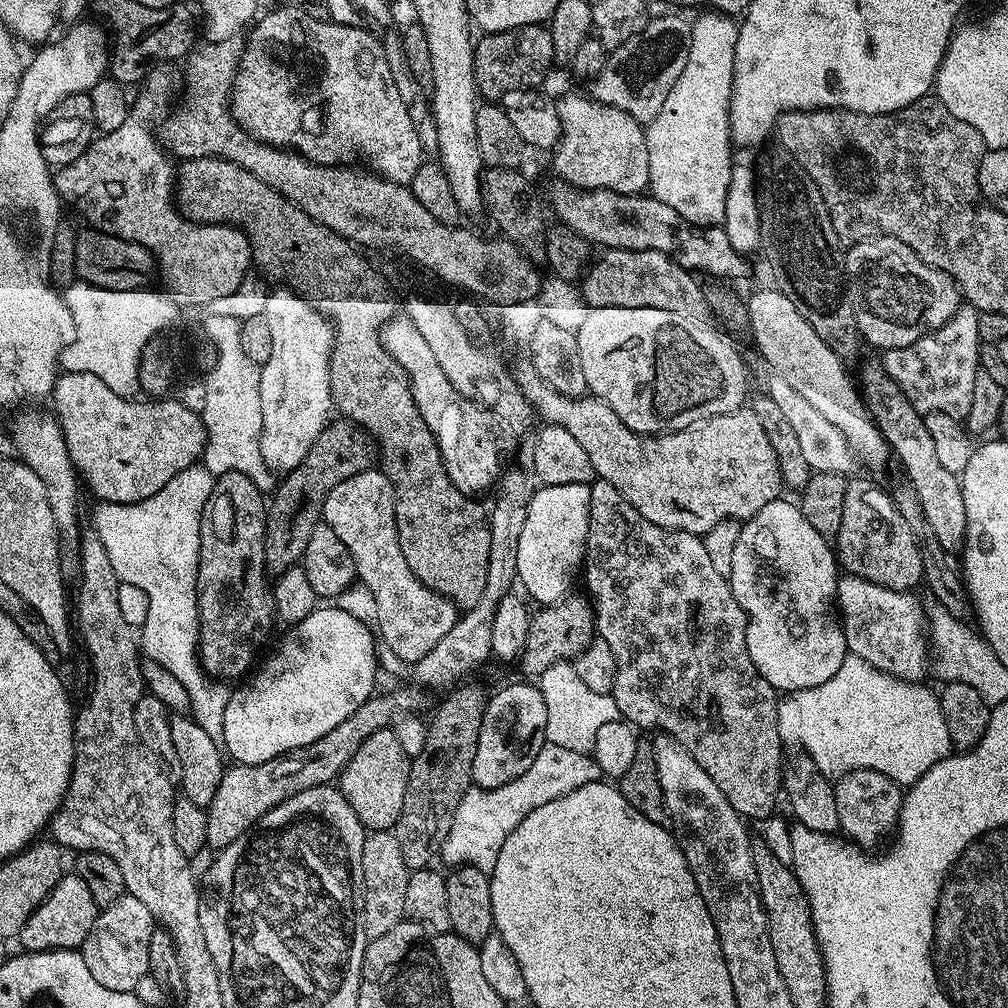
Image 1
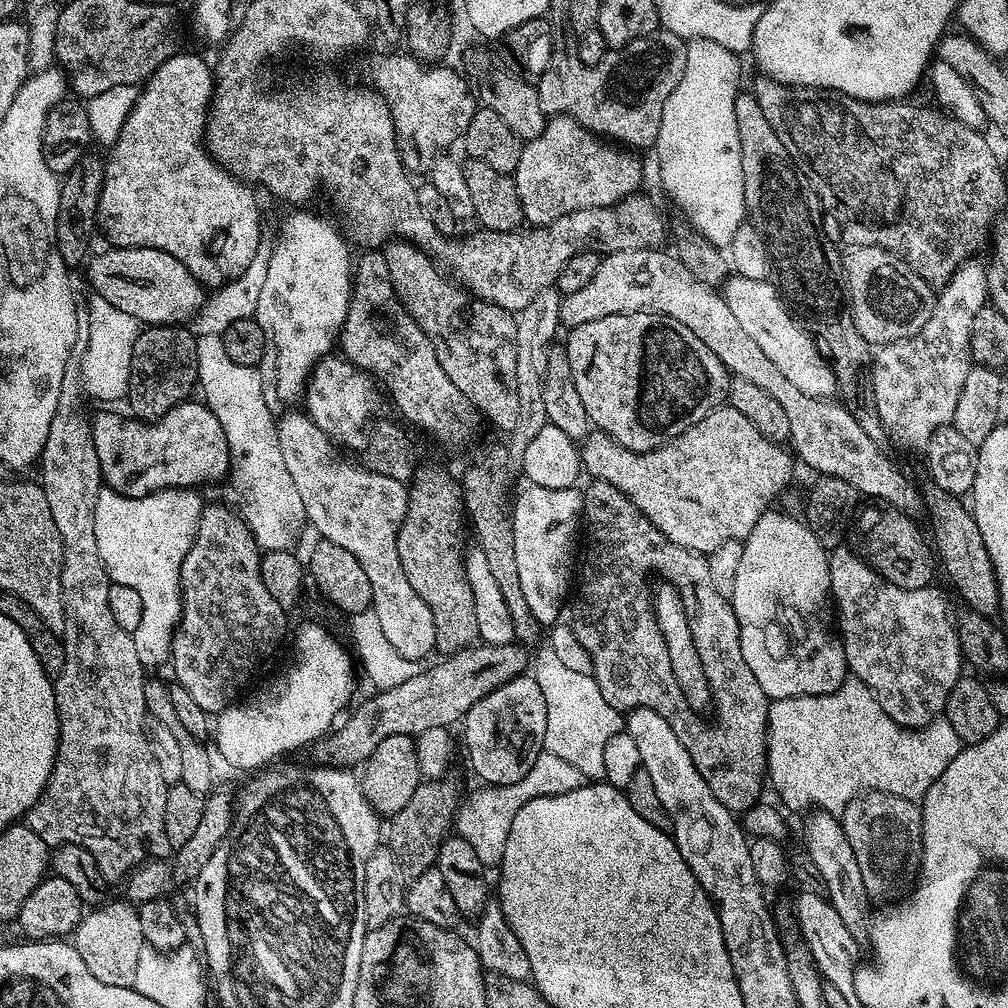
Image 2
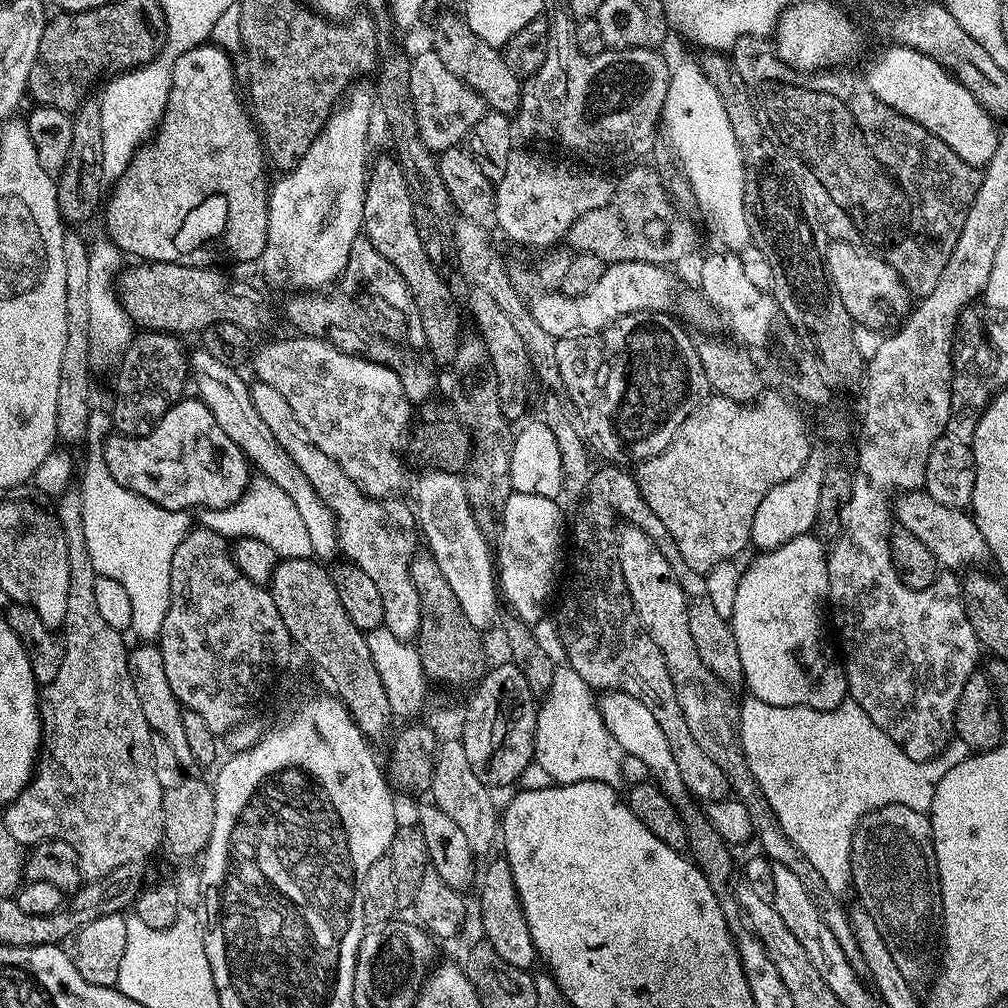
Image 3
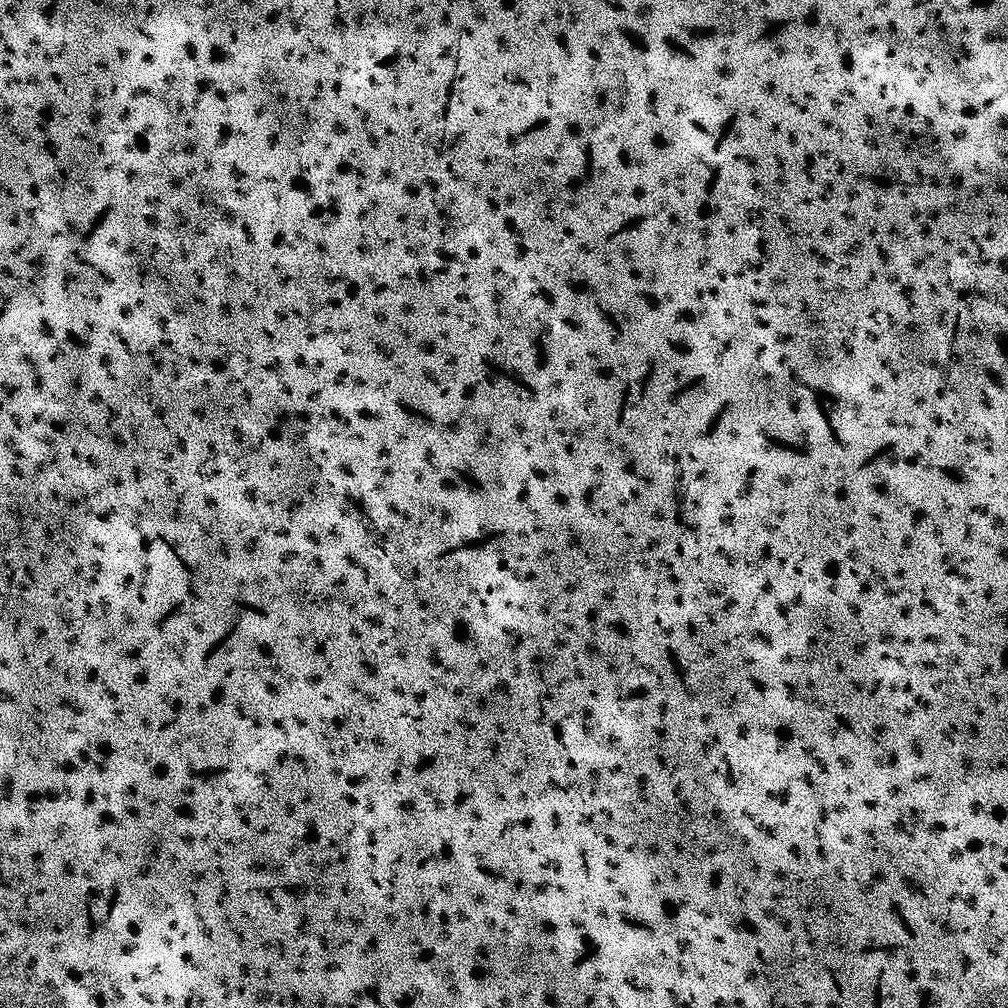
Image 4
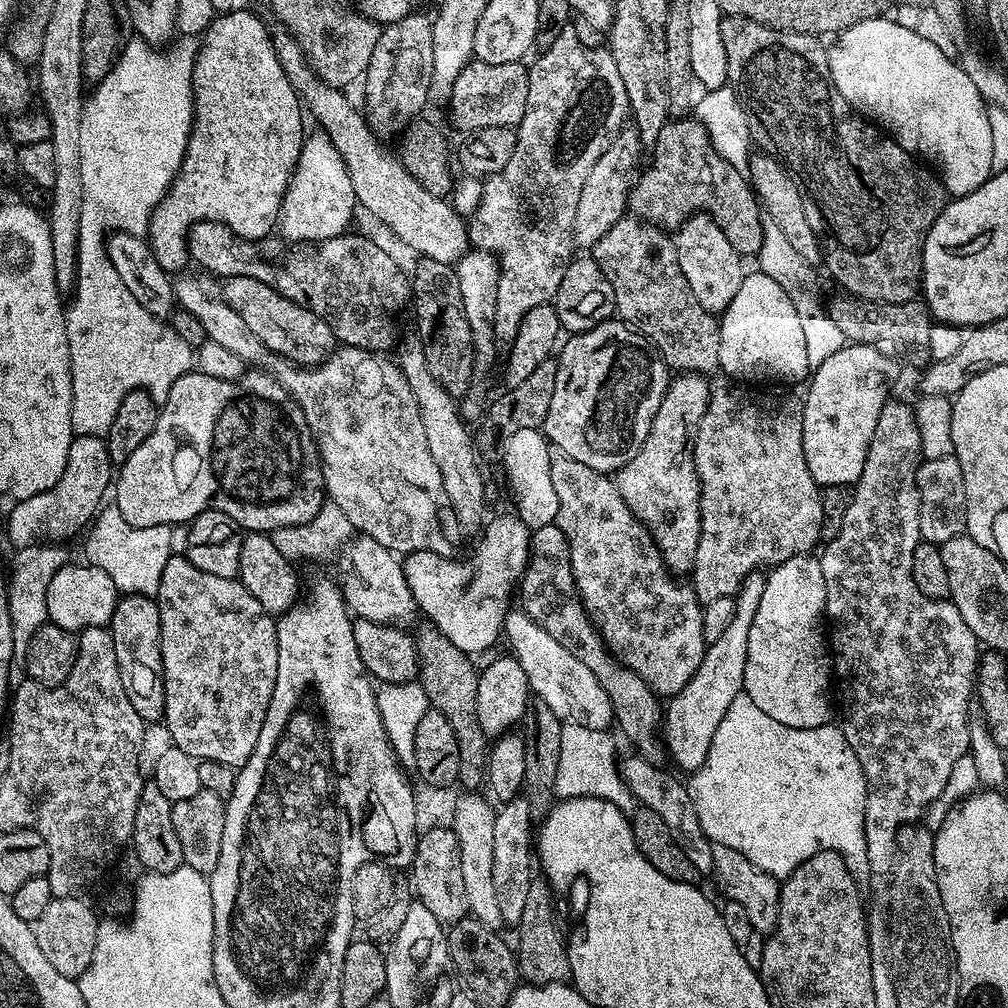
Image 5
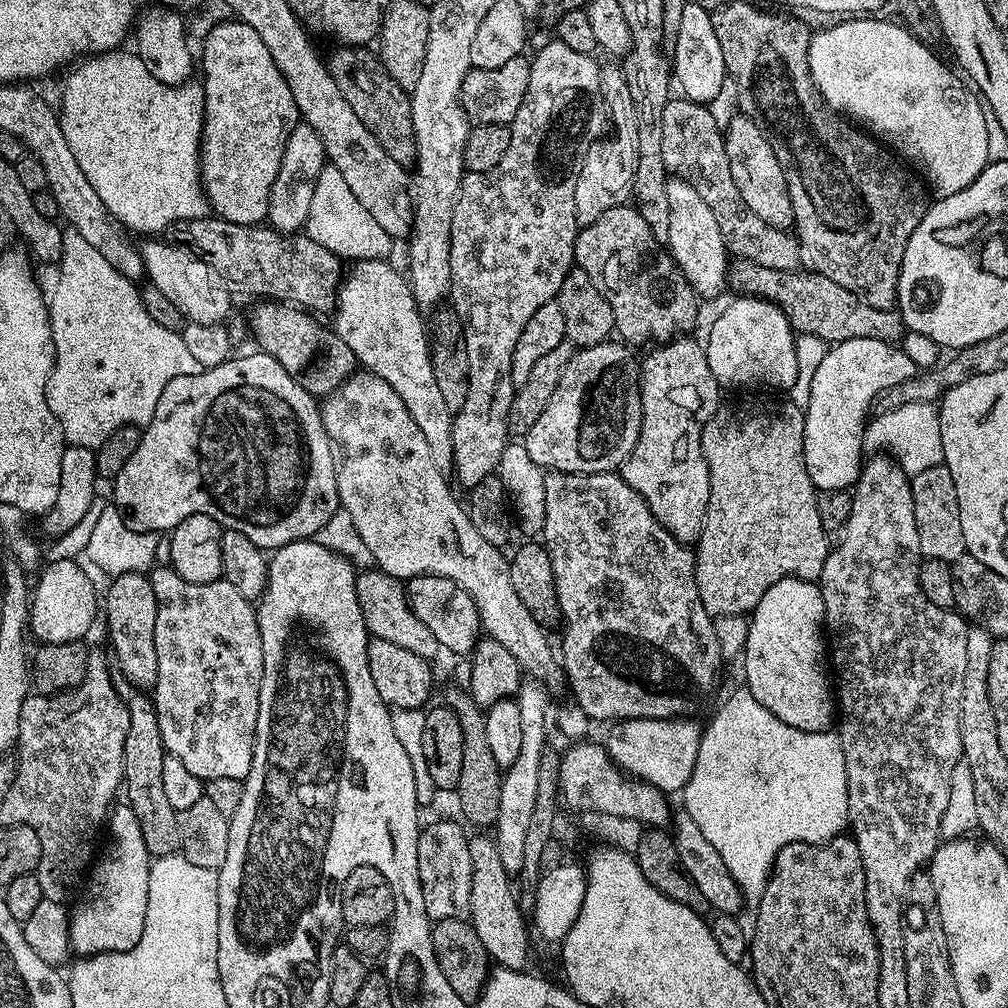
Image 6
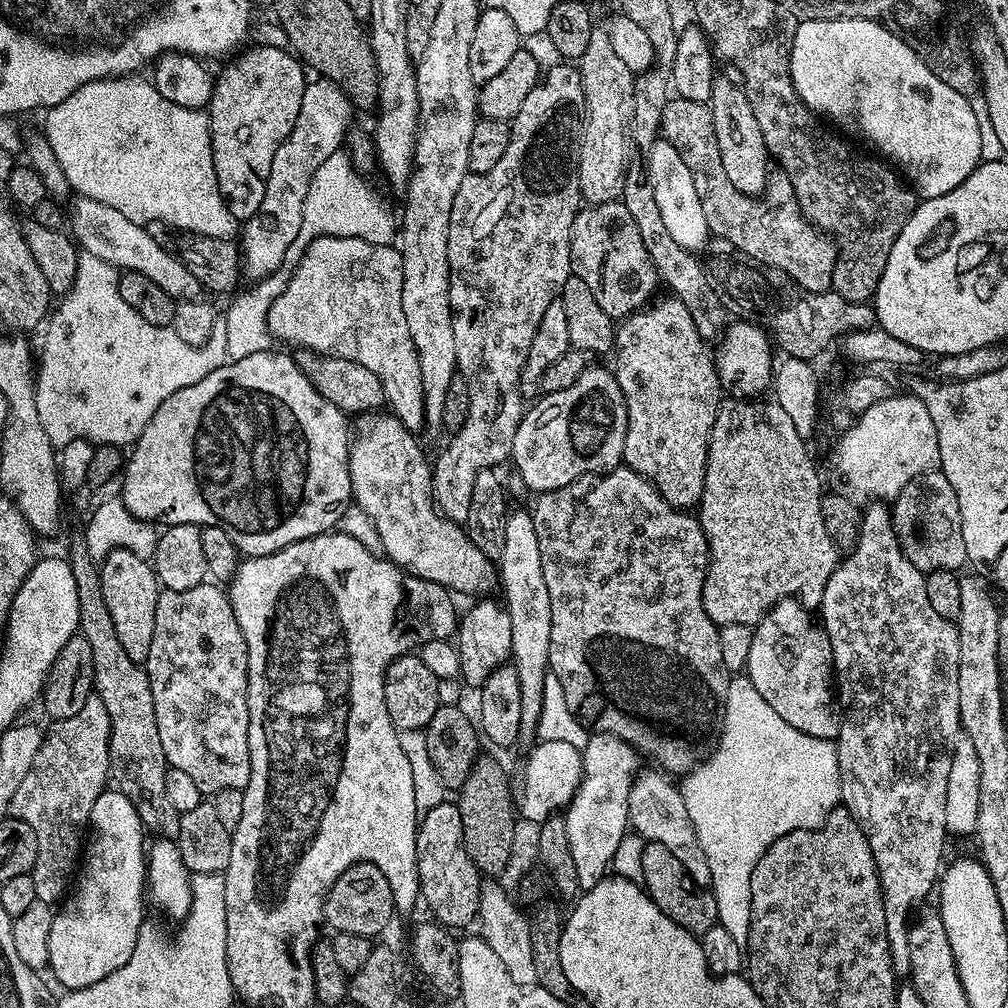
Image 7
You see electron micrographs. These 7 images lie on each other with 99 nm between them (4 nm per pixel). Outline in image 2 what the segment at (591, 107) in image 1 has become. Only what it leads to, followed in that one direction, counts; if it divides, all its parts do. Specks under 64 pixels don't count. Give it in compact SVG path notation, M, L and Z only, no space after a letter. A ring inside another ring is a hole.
M563 114L553 115L551 119L543 125L540 136L527 141L527 143L521 147L520 157L516 159L516 172L519 173L519 175L515 177L515 185L517 197L520 199L523 219L527 221L529 225L539 226L554 222L558 218L562 218L562 214L573 212L574 210L586 210L587 208L610 208L615 206L619 200L624 200L626 197L633 195L633 193L639 189L636 187L638 187L644 180L644 164L636 156L639 155L637 155L635 151L629 150L624 146L617 146L615 143L609 142L607 139L597 136L596 133L588 131L587 128L584 128L581 124L576 123L571 116L565 116Z

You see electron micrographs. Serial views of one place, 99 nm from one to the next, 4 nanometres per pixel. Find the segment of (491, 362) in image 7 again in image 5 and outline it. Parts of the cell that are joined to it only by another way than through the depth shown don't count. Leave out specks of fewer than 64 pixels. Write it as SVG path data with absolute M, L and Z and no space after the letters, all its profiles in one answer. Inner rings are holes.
M571 26L560 31L558 38L543 49L544 53L537 58L528 68L528 97L526 98L526 114L522 114L519 125L516 128L516 145L514 154L510 154L510 162L501 172L495 172L494 175L487 177L483 181L484 189L480 192L480 205L476 208L476 213L467 221L468 244L473 249L490 251L500 260L500 277L498 278L497 290L497 308L494 310L493 326L495 328L495 339L502 342L511 342L524 319L534 306L542 305L547 300L555 296L558 286L562 286L562 274L566 274L566 266L573 258L568 254L568 240L572 236L572 227L574 226L574 210L578 206L578 198L582 195L582 186L586 182L586 174L590 174L590 169L594 167L594 162L606 154L606 150L612 144L613 140L620 135L629 119L628 95L626 86L622 86L622 74L618 74L618 66L614 62L611 52L607 47L587 48L578 42L578 34L574 34Z

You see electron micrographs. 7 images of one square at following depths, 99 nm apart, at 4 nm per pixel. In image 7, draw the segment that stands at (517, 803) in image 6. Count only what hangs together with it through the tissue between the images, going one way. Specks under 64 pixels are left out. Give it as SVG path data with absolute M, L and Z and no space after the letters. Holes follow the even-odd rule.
M513 507L506 518L506 546L498 561L498 578L504 586L503 603L508 609L510 634L512 635L512 658L518 674L518 686L522 690L521 745L533 743L538 718L542 714L544 683L550 675L550 590L546 590L546 578L542 574L542 554L538 550L538 534L534 534L534 522L527 507Z

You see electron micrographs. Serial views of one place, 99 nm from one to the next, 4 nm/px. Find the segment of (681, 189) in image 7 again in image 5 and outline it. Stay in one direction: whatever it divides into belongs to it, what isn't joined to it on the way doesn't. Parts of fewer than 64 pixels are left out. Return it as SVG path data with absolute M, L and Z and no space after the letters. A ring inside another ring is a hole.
M692 214L674 232L678 266L682 266L682 274L686 282L690 282L690 290L694 290L694 298L698 298L704 309L713 314L727 310L746 273L745 261L736 253L736 245L729 233L727 236L720 226L706 214Z

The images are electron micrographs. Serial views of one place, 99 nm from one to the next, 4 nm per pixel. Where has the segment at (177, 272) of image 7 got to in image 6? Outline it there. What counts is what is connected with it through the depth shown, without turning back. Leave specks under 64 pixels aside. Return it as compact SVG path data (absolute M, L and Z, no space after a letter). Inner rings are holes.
M148 238L145 244L139 245L142 262L145 264L145 275L151 287L157 288L184 315L185 321L193 324L219 324L232 312L233 289L202 258L198 258L189 248L168 243L164 238Z

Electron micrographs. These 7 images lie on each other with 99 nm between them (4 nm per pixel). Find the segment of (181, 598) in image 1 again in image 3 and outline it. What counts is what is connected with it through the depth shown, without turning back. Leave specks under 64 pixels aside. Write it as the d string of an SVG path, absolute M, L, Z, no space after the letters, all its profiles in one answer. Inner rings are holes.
M96 454L92 456L84 464L84 473L79 473L78 482L80 478L80 513L82 514L82 522L78 527L84 532L84 545L88 551L88 561L91 562L92 568L96 571L97 576L105 576L106 578L114 578L114 582L122 582L122 586L126 589L126 594L130 594L130 610L132 611L132 627L130 629L131 635L137 636L137 641L140 642L152 642L159 637L162 630L162 622L166 618L166 610L170 606L172 601L172 595L170 594L170 570L172 569L172 559L174 558L174 550L178 550L178 546L182 543L185 536L190 531L190 523L188 524L188 518L190 522L190 516L187 511L183 512L171 512L166 510L162 506L158 506L154 502L150 502L146 498L142 498L138 494L134 494L130 490L126 490L123 486L116 481L114 474L110 474L110 470L106 466L103 455Z

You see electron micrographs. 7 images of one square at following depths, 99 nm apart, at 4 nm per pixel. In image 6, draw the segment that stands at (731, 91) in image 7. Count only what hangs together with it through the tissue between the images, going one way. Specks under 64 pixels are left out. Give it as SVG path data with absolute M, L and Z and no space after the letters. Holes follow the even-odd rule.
M737 115L730 127L724 132L724 149L730 166L731 187L738 190L740 200L764 224L785 230L793 227L790 190L786 186L786 174L774 154L774 146L768 141L768 135L753 117Z

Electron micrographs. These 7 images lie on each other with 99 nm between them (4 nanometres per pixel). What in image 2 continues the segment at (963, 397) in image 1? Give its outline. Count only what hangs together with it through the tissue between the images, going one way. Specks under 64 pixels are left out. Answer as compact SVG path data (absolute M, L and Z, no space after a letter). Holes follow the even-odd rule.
M961 263L952 273L947 284L939 289L932 306L932 316L918 334L902 338L893 344L882 344L875 349L872 358L872 397L889 437L900 444L919 449L927 445L934 430L951 425L958 396L966 380L966 374L974 364L971 351L971 326L974 316L985 308L988 300L988 270L983 263Z

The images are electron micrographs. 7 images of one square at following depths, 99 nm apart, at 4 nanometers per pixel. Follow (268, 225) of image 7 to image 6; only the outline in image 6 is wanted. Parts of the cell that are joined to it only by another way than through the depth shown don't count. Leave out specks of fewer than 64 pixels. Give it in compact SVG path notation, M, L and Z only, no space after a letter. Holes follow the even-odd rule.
M297 123L296 129L284 147L282 166L278 166L278 178L270 190L267 223L273 231L281 234L296 234L307 225L310 214L310 202L314 202L314 186L318 174L322 174L326 163L324 147L320 136L309 124Z

